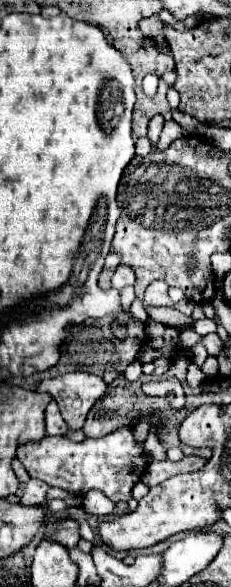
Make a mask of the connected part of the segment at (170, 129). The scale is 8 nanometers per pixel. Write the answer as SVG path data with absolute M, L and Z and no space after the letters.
M168 120L164 124L164 130L162 130L162 136L160 136L160 142L156 144L158 150L164 150L172 140L176 138L184 138L184 130L180 128L180 124L176 124L174 120Z

